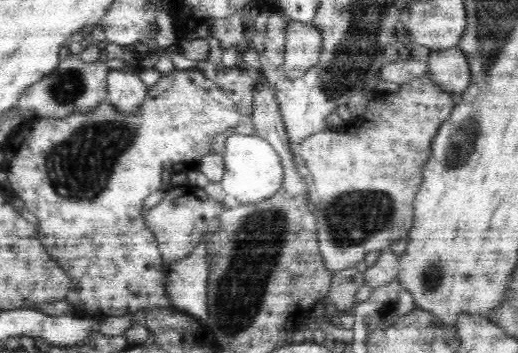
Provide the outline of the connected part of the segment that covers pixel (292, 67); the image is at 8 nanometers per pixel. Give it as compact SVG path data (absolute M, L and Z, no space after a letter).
M289 20L285 29L283 77L302 77L309 68L319 62L321 55L321 29L310 22Z

